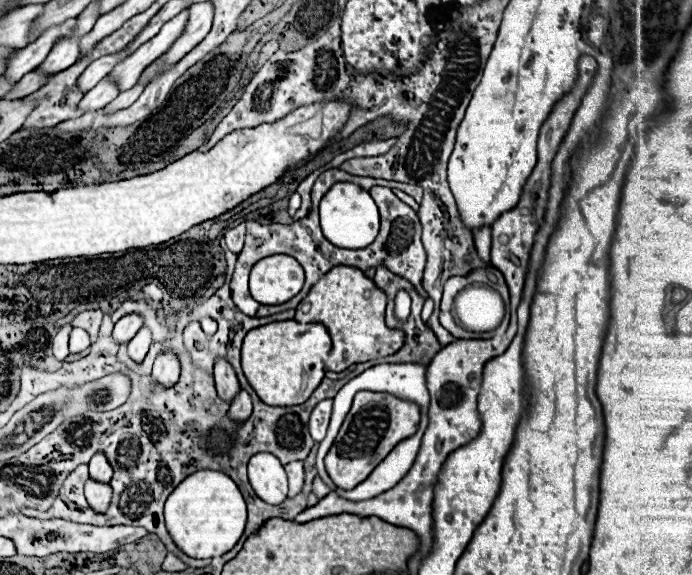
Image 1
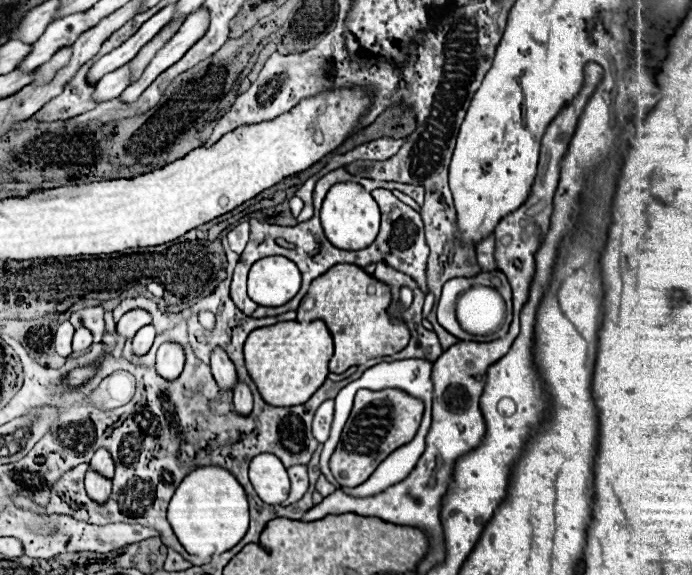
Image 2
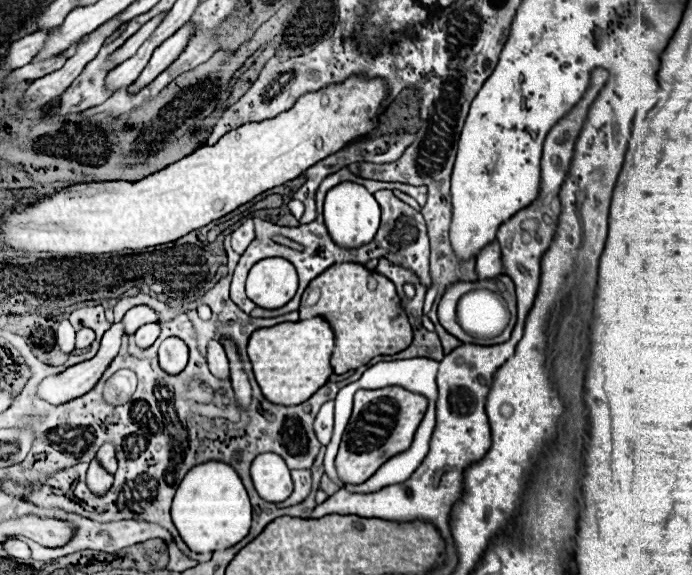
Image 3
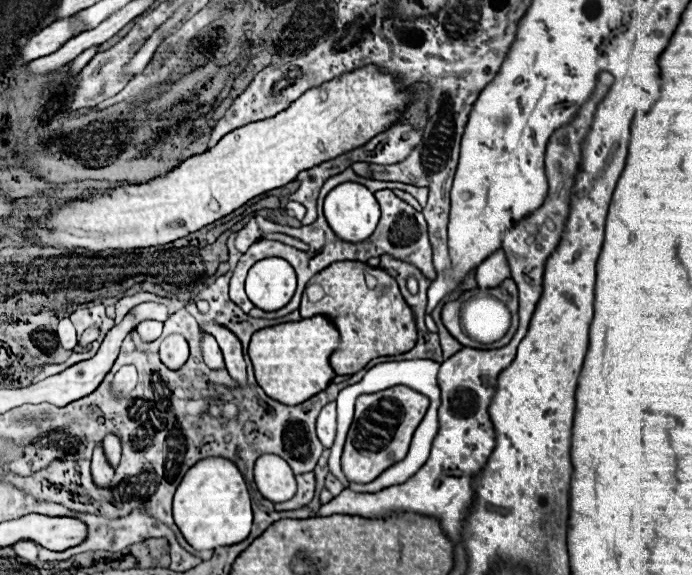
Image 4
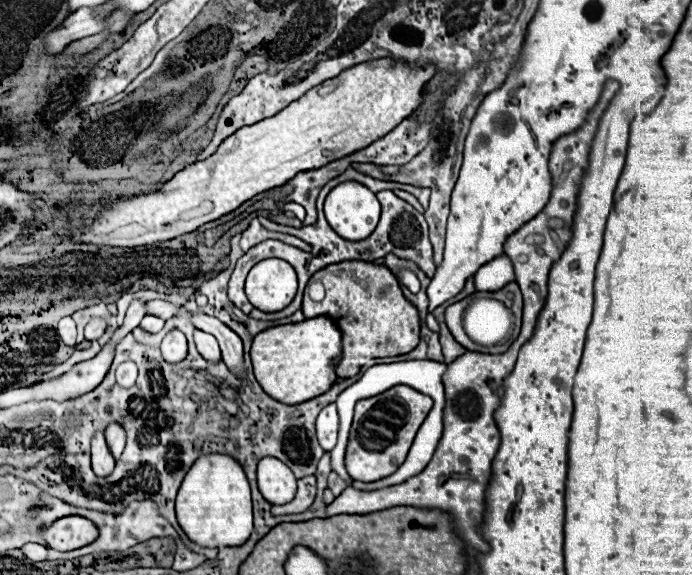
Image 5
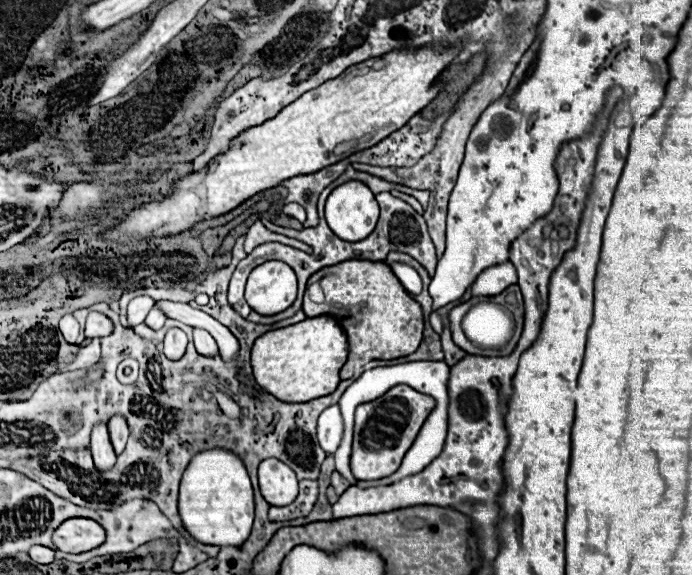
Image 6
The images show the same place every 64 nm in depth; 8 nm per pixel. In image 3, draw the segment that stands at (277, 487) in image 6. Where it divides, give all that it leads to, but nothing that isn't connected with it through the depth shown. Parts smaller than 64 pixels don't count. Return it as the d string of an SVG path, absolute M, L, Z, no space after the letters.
M260 454L252 462L250 474L258 494L268 502L284 502L292 494L290 470L278 454Z

